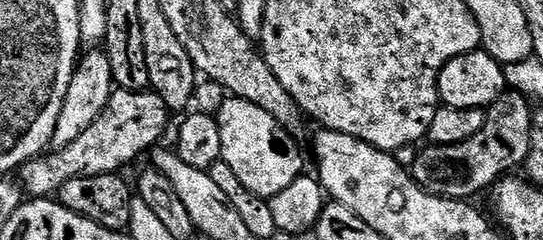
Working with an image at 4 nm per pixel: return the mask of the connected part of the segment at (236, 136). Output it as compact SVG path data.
M228 99L218 112L222 135L221 158L242 179L242 187L254 191L258 196L270 199L278 191L286 191L294 179L304 172L304 157L300 154L297 138L280 126L270 111L262 111L249 101Z

